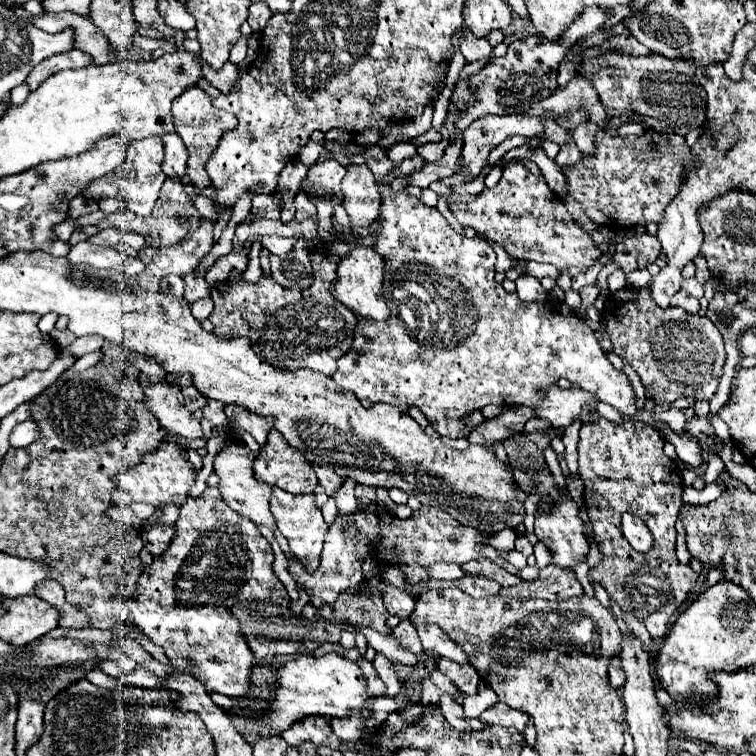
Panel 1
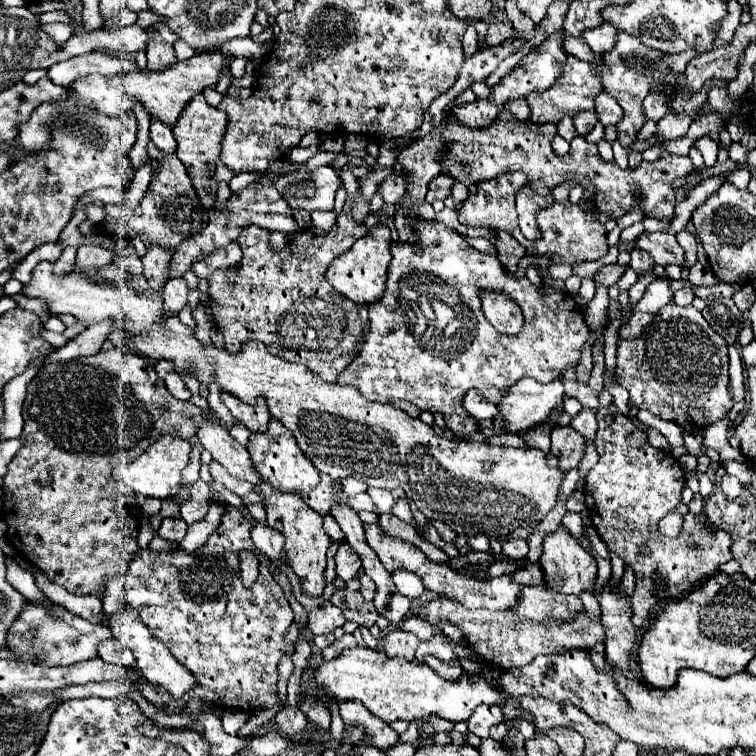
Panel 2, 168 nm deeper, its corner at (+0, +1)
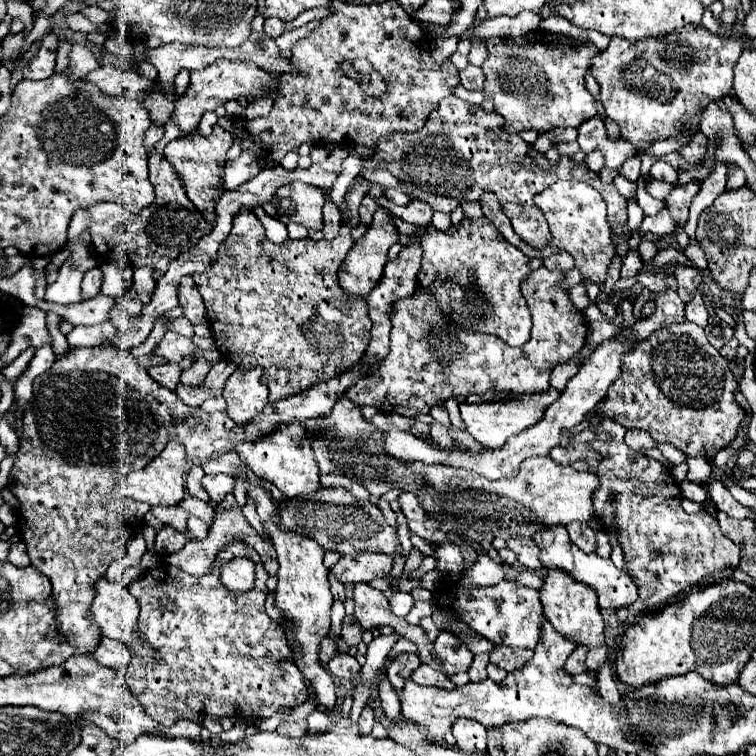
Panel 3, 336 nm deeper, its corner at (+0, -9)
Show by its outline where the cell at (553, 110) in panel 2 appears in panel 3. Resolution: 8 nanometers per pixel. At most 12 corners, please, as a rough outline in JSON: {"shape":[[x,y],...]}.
{"shape":[[539,29],[487,41],[485,97],[503,129],[597,115],[593,43]]}

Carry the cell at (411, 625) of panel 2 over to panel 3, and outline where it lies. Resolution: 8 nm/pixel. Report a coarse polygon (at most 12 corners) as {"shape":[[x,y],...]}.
{"shape":[[401,637],[393,649],[391,657],[411,651],[417,653],[417,645],[409,639]]}

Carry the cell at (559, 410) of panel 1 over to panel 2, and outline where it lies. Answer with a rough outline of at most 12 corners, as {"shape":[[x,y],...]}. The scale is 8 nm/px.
{"shape":[[517,381],[497,405],[505,433],[543,423],[563,383]]}

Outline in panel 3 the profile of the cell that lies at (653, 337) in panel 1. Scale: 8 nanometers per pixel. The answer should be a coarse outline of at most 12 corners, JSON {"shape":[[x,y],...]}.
{"shape":[[683,321],[623,355],[599,409],[713,461],[745,409]]}

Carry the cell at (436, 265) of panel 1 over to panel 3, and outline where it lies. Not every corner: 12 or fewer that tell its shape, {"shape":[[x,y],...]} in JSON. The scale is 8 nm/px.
{"shape":[[531,271],[523,347],[445,319],[417,287],[391,309],[391,347],[347,389],[417,417],[453,395],[549,391],[587,321]]}

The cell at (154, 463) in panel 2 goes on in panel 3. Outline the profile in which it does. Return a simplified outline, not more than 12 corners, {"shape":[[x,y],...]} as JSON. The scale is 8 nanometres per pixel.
{"shape":[[177,441],[119,481],[125,497],[171,507],[185,497],[189,461]]}

